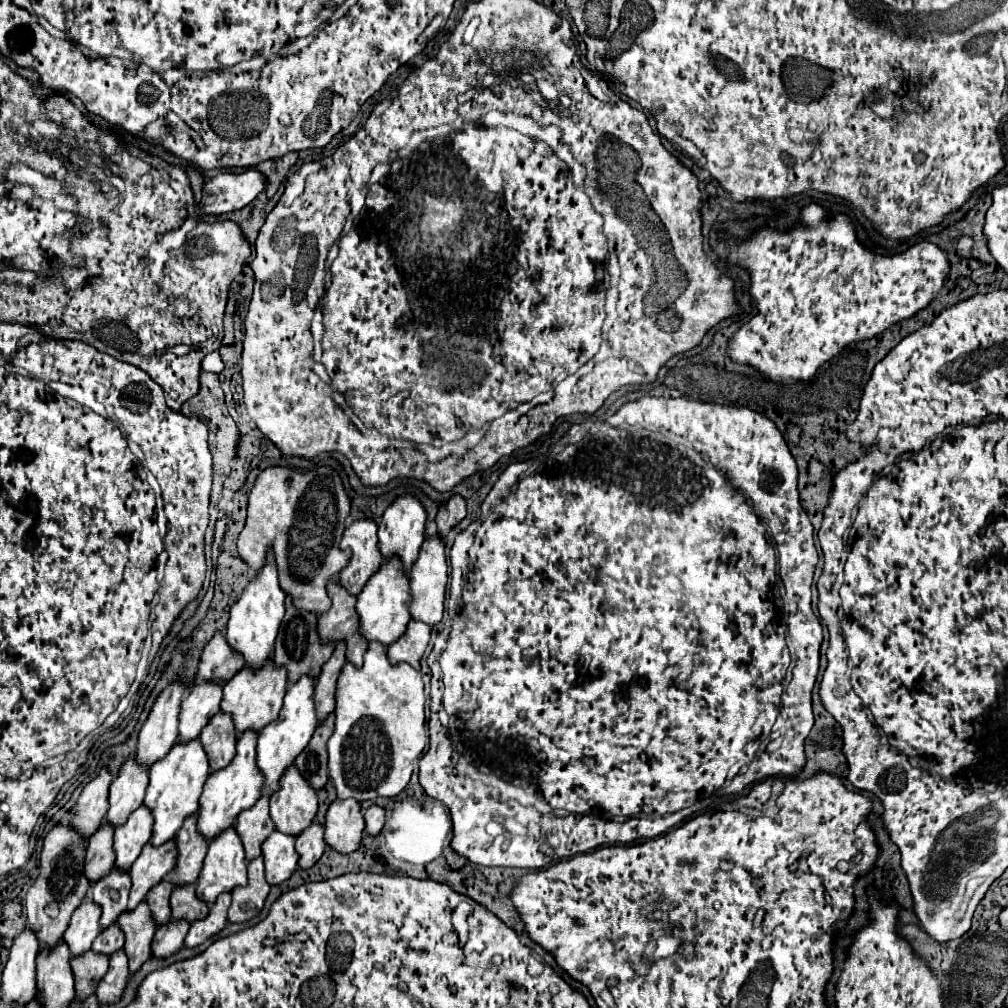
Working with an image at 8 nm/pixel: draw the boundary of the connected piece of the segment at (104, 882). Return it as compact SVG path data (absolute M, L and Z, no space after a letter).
M112 869L112 873L104 879L100 879L94 885L92 901L100 905L100 929L106 929L108 925L114 925L120 913L126 911L128 901L128 889L130 889L130 875L120 873L118 869Z

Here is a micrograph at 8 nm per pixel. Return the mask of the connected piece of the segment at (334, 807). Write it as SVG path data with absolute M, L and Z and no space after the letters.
M336 799L326 813L326 827L324 827L326 843L334 851L348 855L360 849L362 833L364 833L364 819L358 801Z

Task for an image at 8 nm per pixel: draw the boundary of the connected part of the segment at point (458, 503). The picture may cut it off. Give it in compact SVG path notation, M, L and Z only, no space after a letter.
M454 495L442 509L438 509L438 515L436 515L436 525L438 525L438 535L440 537L446 537L448 531L458 525L462 519L466 517L466 503L460 495Z

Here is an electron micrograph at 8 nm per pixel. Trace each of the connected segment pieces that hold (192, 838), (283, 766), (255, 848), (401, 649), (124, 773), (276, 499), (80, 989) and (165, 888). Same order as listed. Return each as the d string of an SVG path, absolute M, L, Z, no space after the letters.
M194 813L184 821L184 827L176 837L178 849L176 867L172 869L172 873L168 873L166 881L170 881L174 887L194 883L200 875L202 861L206 857L206 847L208 847L206 839L196 831L196 813Z
M304 675L296 685L288 687L286 697L284 697L284 707L278 715L276 721L272 721L270 725L266 725L260 735L258 735L258 745L256 745L256 767L258 771L264 775L264 787L262 787L262 795L272 795L280 789L280 777L284 775L284 771L294 763L294 759L298 757L300 751L304 751L304 747L308 745L312 733L318 727L318 719L316 719L316 707L314 707L314 679Z
M260 797L256 805L240 813L236 821L236 833L240 833L240 841L246 851L246 861L260 857L260 845L274 831L274 823L268 813L268 799L270 797Z
M410 621L406 633L388 647L388 659L396 663L408 663L420 671L420 659L430 641L430 627L420 621Z
M132 757L120 767L120 775L114 779L110 787L110 797L108 797L110 809L104 817L104 823L112 827L124 825L130 813L142 805L146 787L148 787L148 773Z
M268 467L258 475L250 493L248 519L238 537L238 555L252 571L260 571L268 549L272 549L280 587L292 597L296 609L322 615L330 605L326 581L336 577L340 569L348 565L348 557L338 549L348 513L350 499L342 487L340 475L330 467L320 467L314 473Z
M86 951L84 957L72 959L72 973L76 983L76 1001L84 1001L90 997L98 985L98 981L106 975L108 969L108 957L106 955L94 955L94 951Z
M162 881L146 897L146 903L150 907L150 913L152 913L152 919L156 925L168 925L168 921L170 921L170 903L168 903L170 893L172 893L172 885Z

